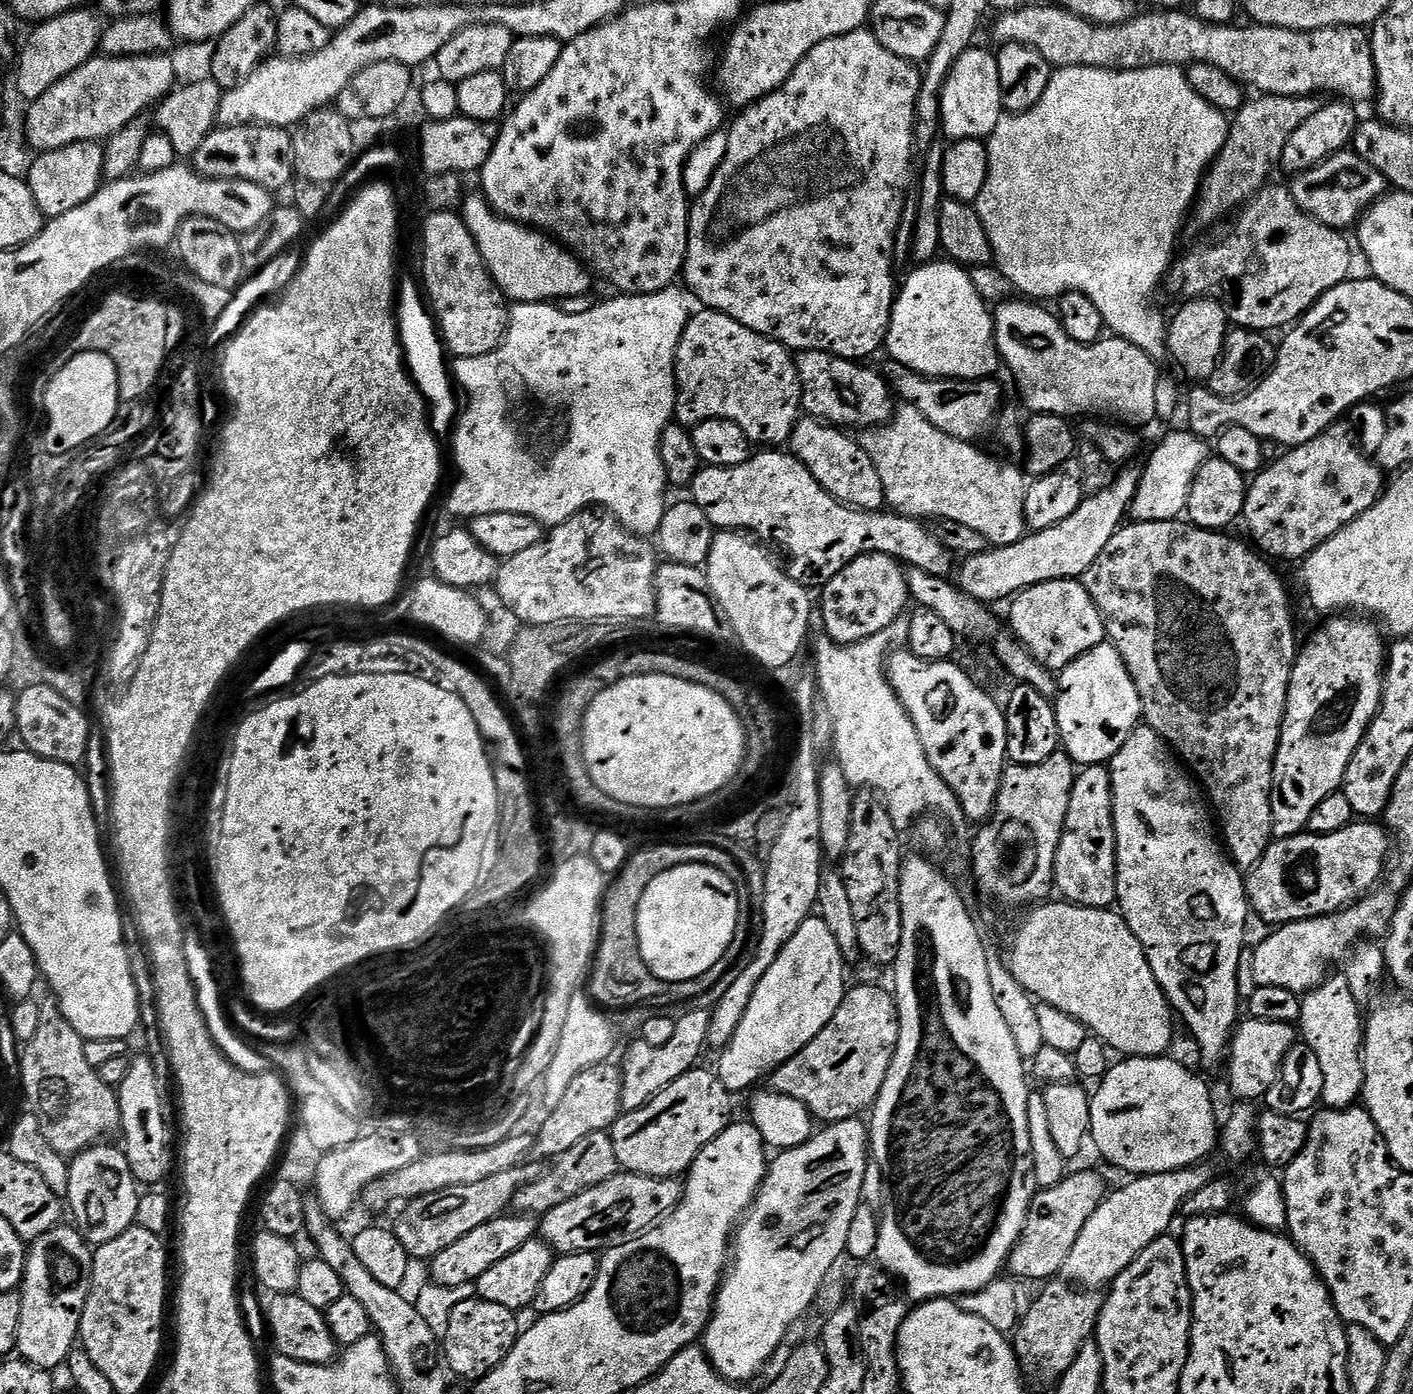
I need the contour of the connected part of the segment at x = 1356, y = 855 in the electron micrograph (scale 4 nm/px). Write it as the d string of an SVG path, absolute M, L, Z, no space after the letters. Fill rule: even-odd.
M1353 822L1347 824L1345 828L1339 828L1333 832L1325 832L1323 834L1318 832L1302 831L1297 836L1282 836L1273 839L1272 843L1268 845L1266 854L1262 854L1262 858L1259 862L1252 867L1252 869L1247 873L1246 876L1246 887L1248 889L1248 903L1250 905L1251 911L1256 912L1265 920L1266 923L1272 924L1268 926L1279 926L1282 924L1293 924L1299 920L1313 920L1319 916L1330 916L1337 912L1344 911L1345 908L1350 904L1356 903L1358 900L1363 900L1365 896L1369 895L1377 887L1376 884L1385 879L1386 871L1384 872L1384 867L1388 864L1388 840L1390 844L1390 836L1387 831L1379 823L1376 822Z

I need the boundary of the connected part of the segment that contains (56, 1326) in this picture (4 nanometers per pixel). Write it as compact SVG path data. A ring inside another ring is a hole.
M61 1226L31 1241L24 1262L22 1322L18 1322L16 1352L34 1366L56 1370L78 1344L80 1319L92 1289L93 1249L75 1226Z

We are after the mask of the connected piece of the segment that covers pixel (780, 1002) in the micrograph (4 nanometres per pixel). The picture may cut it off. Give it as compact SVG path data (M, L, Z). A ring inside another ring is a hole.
M819 918L804 920L778 954L774 966L758 982L736 1037L719 1053L718 1075L728 1092L747 1093L756 1086L751 1084L758 1083L763 1076L771 1077L828 1025L846 991L844 968L846 961L838 950L838 942L834 942L834 934L830 934L830 926Z

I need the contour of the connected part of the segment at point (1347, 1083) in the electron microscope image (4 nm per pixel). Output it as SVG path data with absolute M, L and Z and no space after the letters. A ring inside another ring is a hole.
M1329 975L1323 986L1303 997L1298 1028L1303 1035L1304 1032L1308 1035L1305 1036L1306 1042L1312 1047L1314 1054L1318 1054L1318 1062L1322 1066L1322 1100L1328 1108L1347 1108L1361 1099L1364 1091L1364 1026L1362 1005L1354 998L1354 994L1350 994L1347 975Z

